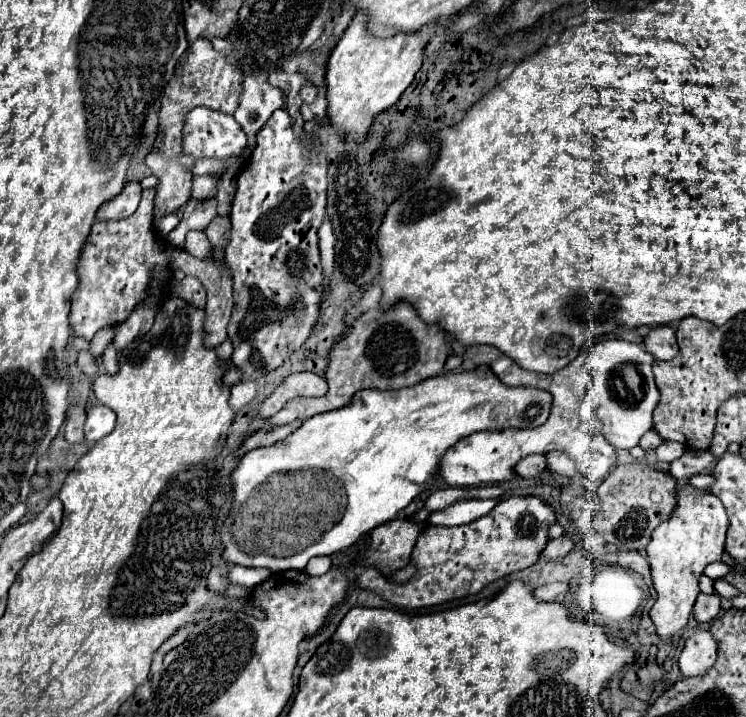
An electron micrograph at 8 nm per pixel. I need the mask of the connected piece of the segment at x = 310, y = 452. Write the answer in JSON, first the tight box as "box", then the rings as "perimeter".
{"box":[219,367,551,573],"perimeter":[[[479,367],[475,371],[459,371],[459,373],[443,373],[431,379],[425,379],[423,383],[417,383],[413,387],[403,387],[397,391],[375,391],[375,389],[367,389],[361,391],[359,395],[355,395],[351,407],[343,407],[339,411],[329,411],[323,415],[315,415],[307,421],[303,421],[303,425],[299,429],[295,429],[291,435],[285,437],[285,441],[277,441],[275,445],[269,447],[257,447],[247,451],[245,455],[241,455],[237,467],[231,473],[231,491],[233,491],[233,507],[229,511],[229,515],[225,517],[219,535],[223,541],[223,553],[221,557],[227,563],[233,565],[243,565],[243,567],[263,567],[269,569],[271,573],[281,573],[281,571],[303,571],[307,561],[311,557],[317,555],[333,555],[337,551],[343,551],[347,547],[351,547],[353,543],[359,541],[361,535],[369,533],[371,529],[395,519],[395,481],[399,481],[399,477],[429,487],[433,485],[433,475],[437,473],[437,465],[439,459],[443,457],[443,451],[447,451],[449,447],[453,447],[459,439],[477,433],[477,431],[501,431],[501,429],[509,429],[509,427],[539,427],[547,421],[551,411],[551,395],[547,391],[539,391],[539,389],[531,389],[531,387],[509,387],[503,385],[487,367]]]}

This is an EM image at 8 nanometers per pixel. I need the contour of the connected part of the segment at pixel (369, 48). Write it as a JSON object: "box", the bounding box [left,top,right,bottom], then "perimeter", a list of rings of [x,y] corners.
{"box":[325,13,425,141],"perimeter":[[[357,13],[327,63],[325,95],[327,119],[331,121],[331,125],[339,131],[345,131],[345,135],[353,131],[353,137],[357,141],[363,141],[369,135],[377,113],[393,107],[403,91],[411,85],[415,73],[421,67],[423,49],[425,45],[419,31],[415,35],[395,35],[391,39],[379,39],[367,31],[367,17],[363,13]]]}

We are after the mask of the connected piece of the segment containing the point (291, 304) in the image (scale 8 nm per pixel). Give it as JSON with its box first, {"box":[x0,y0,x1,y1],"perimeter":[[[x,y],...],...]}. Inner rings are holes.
{"box":[225,109,327,381],"perimeter":[[[277,109],[275,115],[259,129],[257,147],[237,177],[237,191],[231,213],[231,237],[225,249],[225,261],[233,273],[235,307],[227,325],[229,339],[235,347],[233,363],[241,369],[243,381],[255,381],[265,373],[279,367],[293,351],[297,351],[311,333],[319,317],[321,263],[319,263],[319,237],[317,231],[325,219],[327,205],[327,163],[321,141],[311,135],[313,145],[305,149],[295,133],[293,121],[287,111]],[[259,291],[275,305],[259,303]]]}

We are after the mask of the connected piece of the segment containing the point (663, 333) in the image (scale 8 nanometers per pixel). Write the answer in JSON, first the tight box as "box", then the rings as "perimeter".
{"box":[645,325,679,359],"perimeter":[[[667,325],[661,327],[653,327],[647,337],[645,337],[645,349],[647,353],[651,353],[655,359],[673,359],[679,353],[677,347],[677,339],[675,339],[675,331]]]}

